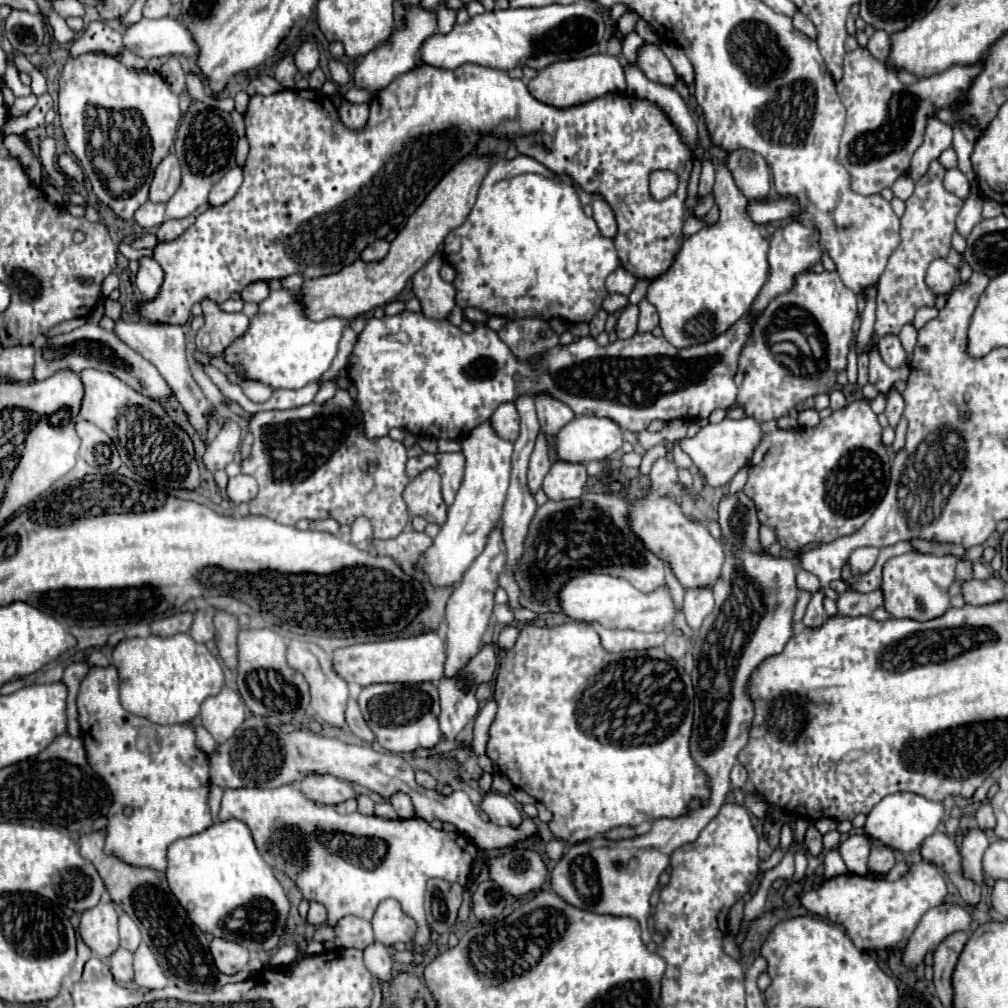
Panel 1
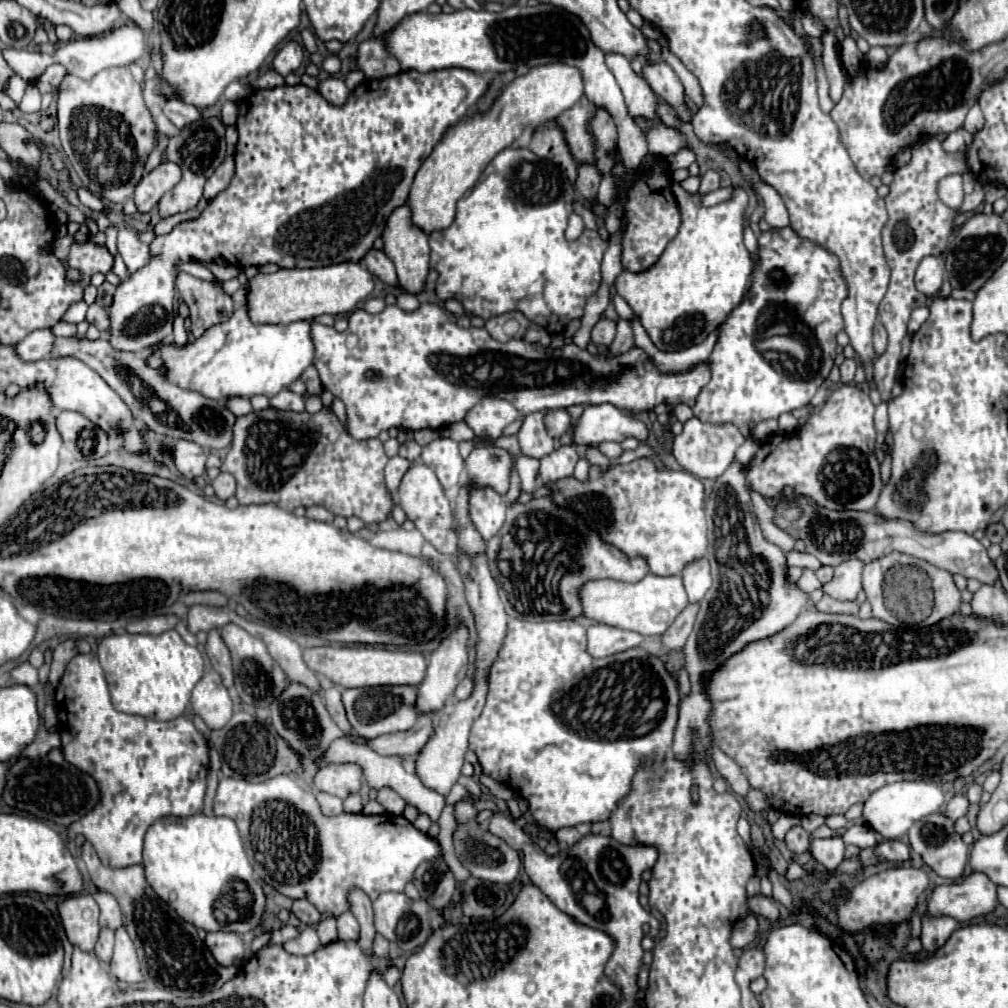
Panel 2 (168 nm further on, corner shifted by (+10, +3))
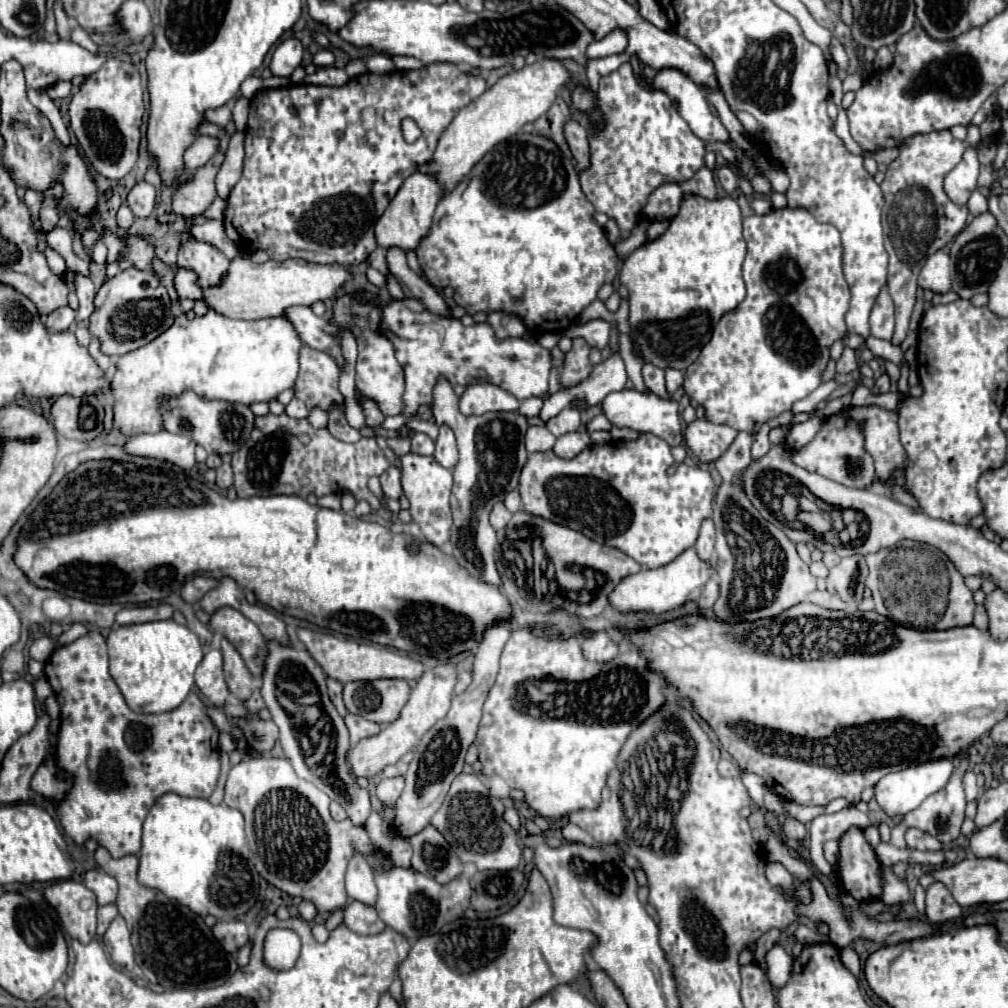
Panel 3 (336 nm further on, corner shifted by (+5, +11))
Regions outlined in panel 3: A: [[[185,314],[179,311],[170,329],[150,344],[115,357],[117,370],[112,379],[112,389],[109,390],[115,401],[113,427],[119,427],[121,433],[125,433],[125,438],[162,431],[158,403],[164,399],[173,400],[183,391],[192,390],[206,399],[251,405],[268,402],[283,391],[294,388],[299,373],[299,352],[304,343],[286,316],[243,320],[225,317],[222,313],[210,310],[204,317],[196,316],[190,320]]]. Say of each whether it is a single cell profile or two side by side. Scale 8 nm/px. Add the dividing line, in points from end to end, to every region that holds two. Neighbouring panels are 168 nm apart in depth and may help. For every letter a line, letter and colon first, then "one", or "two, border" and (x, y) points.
A: one

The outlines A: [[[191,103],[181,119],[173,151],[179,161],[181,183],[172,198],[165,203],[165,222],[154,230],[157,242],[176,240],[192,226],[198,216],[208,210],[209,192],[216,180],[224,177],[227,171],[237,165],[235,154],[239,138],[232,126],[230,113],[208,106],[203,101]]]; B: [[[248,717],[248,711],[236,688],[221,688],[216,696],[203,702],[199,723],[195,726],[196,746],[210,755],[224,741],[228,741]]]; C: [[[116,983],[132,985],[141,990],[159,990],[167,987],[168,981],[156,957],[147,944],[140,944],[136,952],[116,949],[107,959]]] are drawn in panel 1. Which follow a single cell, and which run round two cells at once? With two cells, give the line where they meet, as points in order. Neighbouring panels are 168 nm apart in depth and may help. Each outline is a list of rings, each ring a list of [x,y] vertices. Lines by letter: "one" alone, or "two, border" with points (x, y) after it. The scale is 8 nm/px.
A: two, border (206, 203), (200, 205), (190, 215), (177, 219), (166, 219)
B: two, border (199, 722), (209, 733), (217, 744)
C: two, border (133, 953), (133, 969), (132, 984)

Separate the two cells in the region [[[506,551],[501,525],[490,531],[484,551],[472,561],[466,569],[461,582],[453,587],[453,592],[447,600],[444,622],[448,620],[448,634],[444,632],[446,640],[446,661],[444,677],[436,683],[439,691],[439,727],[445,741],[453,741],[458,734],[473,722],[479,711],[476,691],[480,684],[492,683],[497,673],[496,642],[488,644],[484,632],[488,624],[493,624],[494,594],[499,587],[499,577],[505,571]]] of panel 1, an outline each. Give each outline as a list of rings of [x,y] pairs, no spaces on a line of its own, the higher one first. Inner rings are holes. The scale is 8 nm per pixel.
[[[501,525],[490,531],[484,551],[472,561],[466,569],[461,582],[453,587],[453,592],[447,600],[444,622],[448,620],[448,634],[444,632],[446,640],[446,661],[444,677],[452,677],[460,668],[466,666],[469,660],[478,653],[485,642],[484,632],[488,624],[493,624],[493,608],[495,607],[494,594],[499,587],[499,577],[505,571],[506,551]]]
[[[485,641],[478,653],[469,660],[466,666],[460,668],[455,676],[442,677],[436,683],[439,691],[439,705],[441,705],[439,727],[445,741],[453,741],[467,724],[473,722],[478,714],[480,705],[476,699],[476,691],[480,684],[494,682],[498,663],[497,651],[496,642],[492,641],[492,644],[488,644],[488,641]]]

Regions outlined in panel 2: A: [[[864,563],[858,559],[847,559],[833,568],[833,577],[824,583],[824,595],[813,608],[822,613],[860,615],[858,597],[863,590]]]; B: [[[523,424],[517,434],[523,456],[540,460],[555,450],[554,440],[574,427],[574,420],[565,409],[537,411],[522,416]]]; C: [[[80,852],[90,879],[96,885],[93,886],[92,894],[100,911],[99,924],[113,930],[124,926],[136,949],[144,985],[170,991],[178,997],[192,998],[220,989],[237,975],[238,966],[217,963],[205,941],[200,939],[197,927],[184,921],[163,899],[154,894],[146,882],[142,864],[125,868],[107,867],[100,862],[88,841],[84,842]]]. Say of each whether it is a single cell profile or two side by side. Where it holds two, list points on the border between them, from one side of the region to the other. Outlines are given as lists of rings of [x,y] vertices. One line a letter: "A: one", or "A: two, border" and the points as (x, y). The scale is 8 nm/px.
A: two, border (824, 594), (828, 594), (837, 600), (857, 601)
B: two, border (546, 412), (544, 425), (546, 431), (554, 439)
C: two, border (94, 889), (105, 890), (113, 896), (119, 905), (123, 925)

